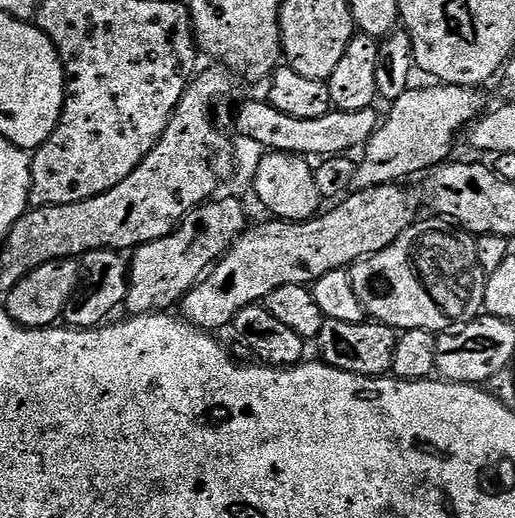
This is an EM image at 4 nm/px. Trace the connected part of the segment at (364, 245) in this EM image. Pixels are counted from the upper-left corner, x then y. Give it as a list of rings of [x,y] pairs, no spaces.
[[[396,183],[352,192],[336,204],[340,204],[336,209],[320,212],[310,221],[267,219],[264,225],[252,224],[183,297],[182,320],[208,331],[228,328],[245,306],[266,302],[277,287],[310,286],[329,271],[347,269],[377,251],[385,251],[417,217],[403,188]]]

